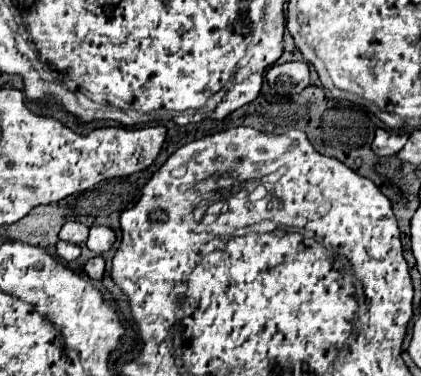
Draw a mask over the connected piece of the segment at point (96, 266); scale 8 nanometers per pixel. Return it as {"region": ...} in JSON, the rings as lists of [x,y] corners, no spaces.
{"region":[[[96,256],[96,258],[90,258],[84,266],[84,272],[92,278],[92,280],[102,280],[102,274],[104,274],[104,258],[102,256]]]}

